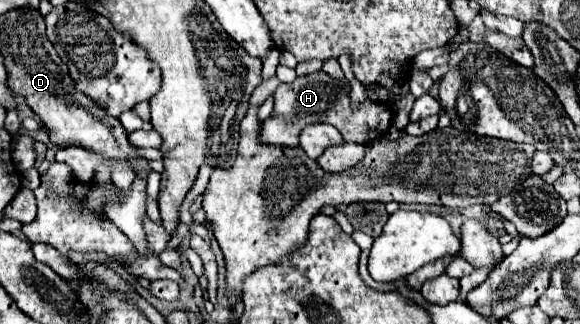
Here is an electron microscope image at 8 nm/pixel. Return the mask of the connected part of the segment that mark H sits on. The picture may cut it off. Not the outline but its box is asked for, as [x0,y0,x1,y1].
[262,71,392,145]

